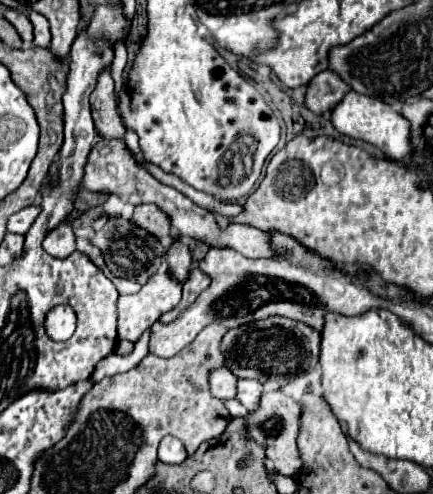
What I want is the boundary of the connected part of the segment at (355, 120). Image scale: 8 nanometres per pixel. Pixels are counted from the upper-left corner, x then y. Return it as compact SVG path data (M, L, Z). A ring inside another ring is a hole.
M350 91L332 109L330 121L336 127L336 131L340 131L342 135L372 143L376 149L380 149L390 159L402 159L402 161L412 163L412 153L410 153L410 143L408 143L408 125L406 125L406 119L400 115L403 105L404 101L396 105L386 105L382 101L374 101L372 97Z

